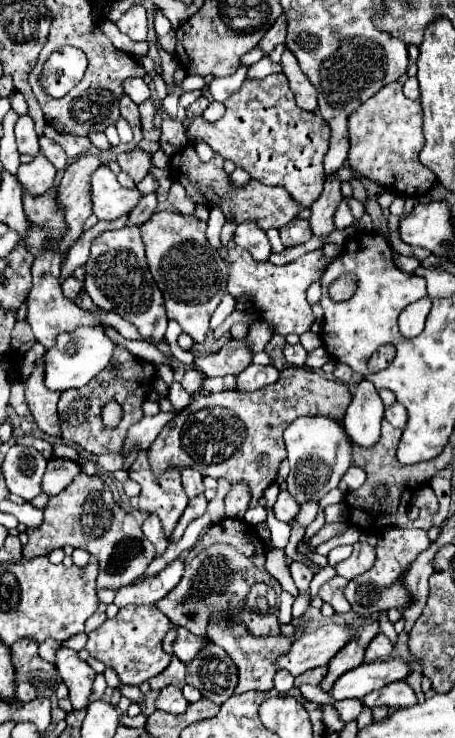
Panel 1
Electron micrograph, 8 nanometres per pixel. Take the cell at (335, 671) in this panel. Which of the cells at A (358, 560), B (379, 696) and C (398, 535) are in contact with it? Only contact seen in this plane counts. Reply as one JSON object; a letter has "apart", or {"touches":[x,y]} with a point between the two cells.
{"A":"apart","B":"apart","C":{"touches":[366,618]}}

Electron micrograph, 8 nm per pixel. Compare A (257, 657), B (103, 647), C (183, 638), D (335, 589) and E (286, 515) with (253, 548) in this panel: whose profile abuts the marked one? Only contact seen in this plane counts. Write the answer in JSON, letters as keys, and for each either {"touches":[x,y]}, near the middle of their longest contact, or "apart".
{"A":{"touches":[245,627]},"B":{"touches":[164,614]},"C":{"touches":[189,630]},"D":"apart","E":"apart"}

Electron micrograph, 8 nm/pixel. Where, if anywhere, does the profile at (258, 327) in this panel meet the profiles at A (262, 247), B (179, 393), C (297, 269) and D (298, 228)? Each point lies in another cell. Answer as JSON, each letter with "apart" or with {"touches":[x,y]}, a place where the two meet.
{"A":"apart","B":"apart","C":{"touches":[268,323]},"D":"apart"}

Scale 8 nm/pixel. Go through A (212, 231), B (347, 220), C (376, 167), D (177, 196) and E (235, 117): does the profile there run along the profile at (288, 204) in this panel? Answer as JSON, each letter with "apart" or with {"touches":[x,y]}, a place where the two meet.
{"A":{"touches":[220,208]},"B":"apart","C":"apart","D":{"touches":[186,191]},"E":{"touches":[283,187]}}

